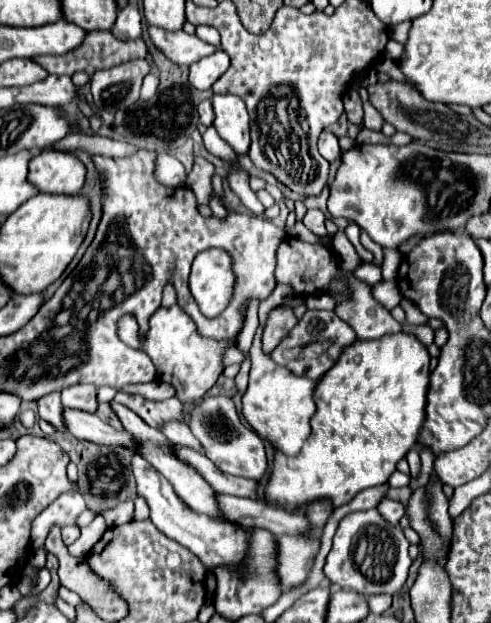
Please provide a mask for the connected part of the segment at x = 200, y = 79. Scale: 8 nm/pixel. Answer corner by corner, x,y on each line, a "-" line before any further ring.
216,50
212,56
200,58
190,66
190,84
198,90
210,90
212,84
228,70
230,58
222,50

